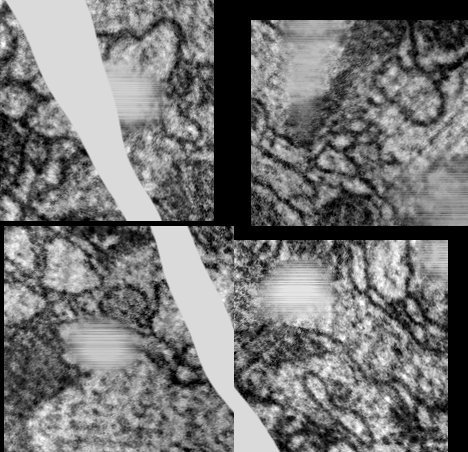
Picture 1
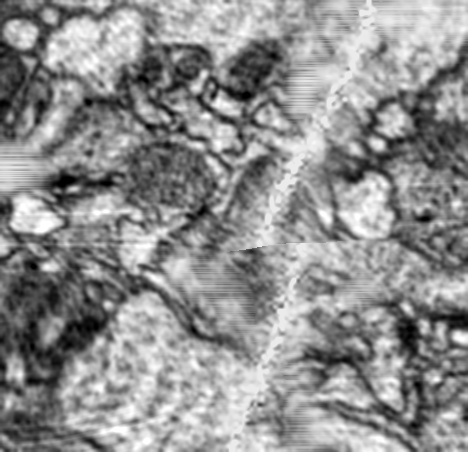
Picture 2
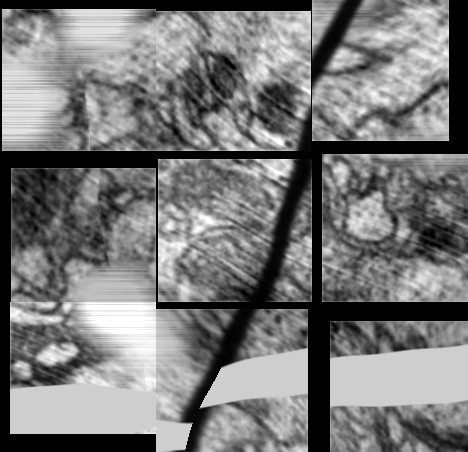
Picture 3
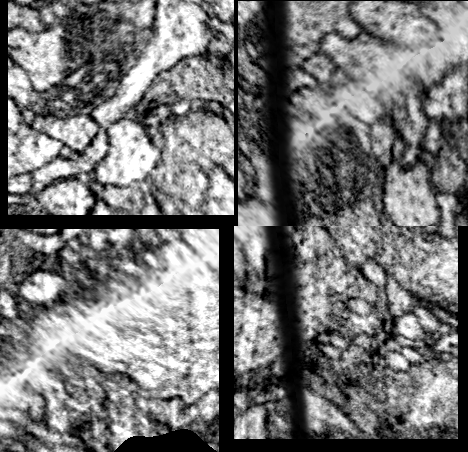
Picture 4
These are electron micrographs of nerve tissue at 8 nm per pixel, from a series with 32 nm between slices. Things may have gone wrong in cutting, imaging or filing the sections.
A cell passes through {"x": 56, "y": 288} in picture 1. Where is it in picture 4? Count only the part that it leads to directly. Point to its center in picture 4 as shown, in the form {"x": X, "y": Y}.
{"x": 129, "y": 158}

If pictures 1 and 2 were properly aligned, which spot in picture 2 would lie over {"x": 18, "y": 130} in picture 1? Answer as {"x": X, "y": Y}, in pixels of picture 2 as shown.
{"x": 24, "y": 64}

